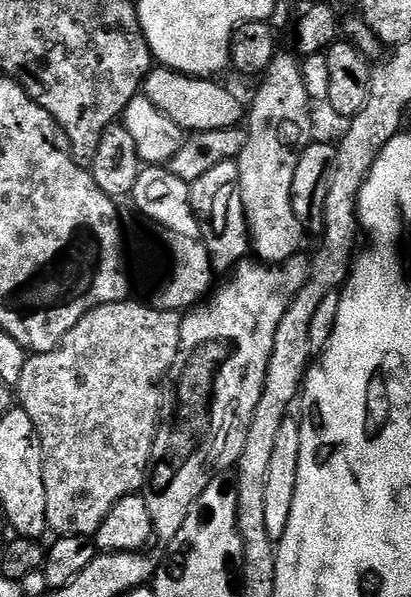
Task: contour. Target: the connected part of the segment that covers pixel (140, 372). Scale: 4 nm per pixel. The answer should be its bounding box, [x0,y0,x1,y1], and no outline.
[16,300,182,537]

